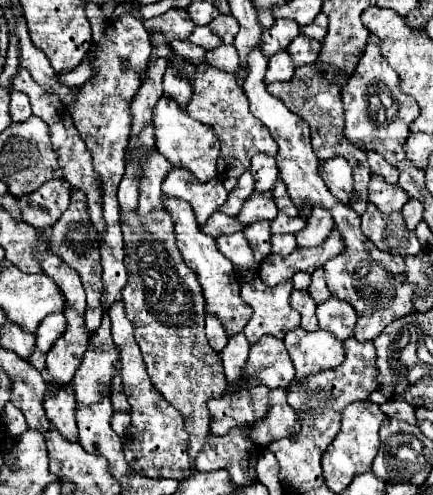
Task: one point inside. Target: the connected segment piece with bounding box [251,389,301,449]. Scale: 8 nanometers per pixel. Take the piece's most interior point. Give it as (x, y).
(281, 421)

